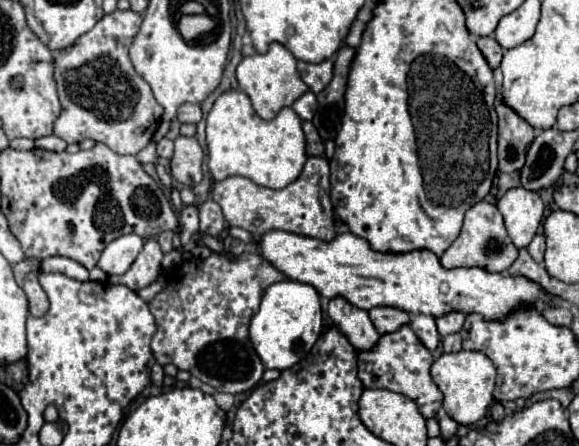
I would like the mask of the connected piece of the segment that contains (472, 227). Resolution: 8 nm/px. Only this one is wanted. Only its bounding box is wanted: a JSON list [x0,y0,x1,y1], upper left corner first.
[441,202,517,272]

